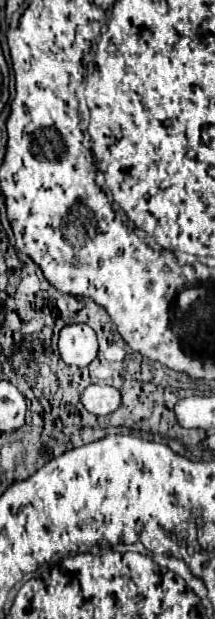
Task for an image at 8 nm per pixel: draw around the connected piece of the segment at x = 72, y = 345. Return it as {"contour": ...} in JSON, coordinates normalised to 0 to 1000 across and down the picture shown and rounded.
{"contour":[[[400,522],[307,525],[279,535],[270,564],[279,564],[298,586],[353,590],[353,593],[400,593],[447,580],[447,570],[456,570],[447,538]]]}

